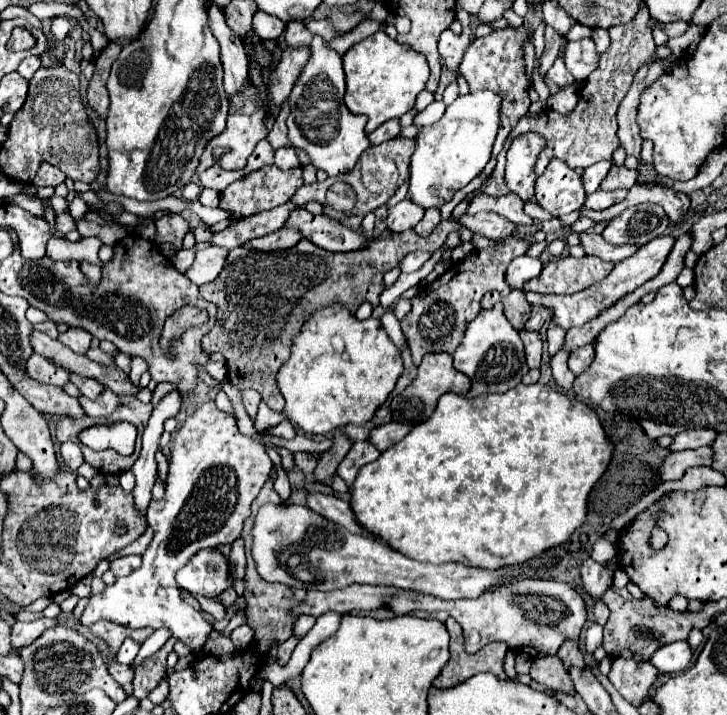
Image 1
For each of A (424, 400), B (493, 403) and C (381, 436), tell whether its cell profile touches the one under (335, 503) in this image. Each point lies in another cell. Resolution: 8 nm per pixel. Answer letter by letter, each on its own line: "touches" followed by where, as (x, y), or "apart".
A: apart
B: touches (355, 520)
C: apart

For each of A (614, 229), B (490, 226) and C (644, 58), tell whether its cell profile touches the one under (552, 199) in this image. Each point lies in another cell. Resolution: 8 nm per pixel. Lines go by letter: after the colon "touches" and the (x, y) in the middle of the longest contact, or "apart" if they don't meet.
A: apart
B: apart
C: touches (554, 159)

